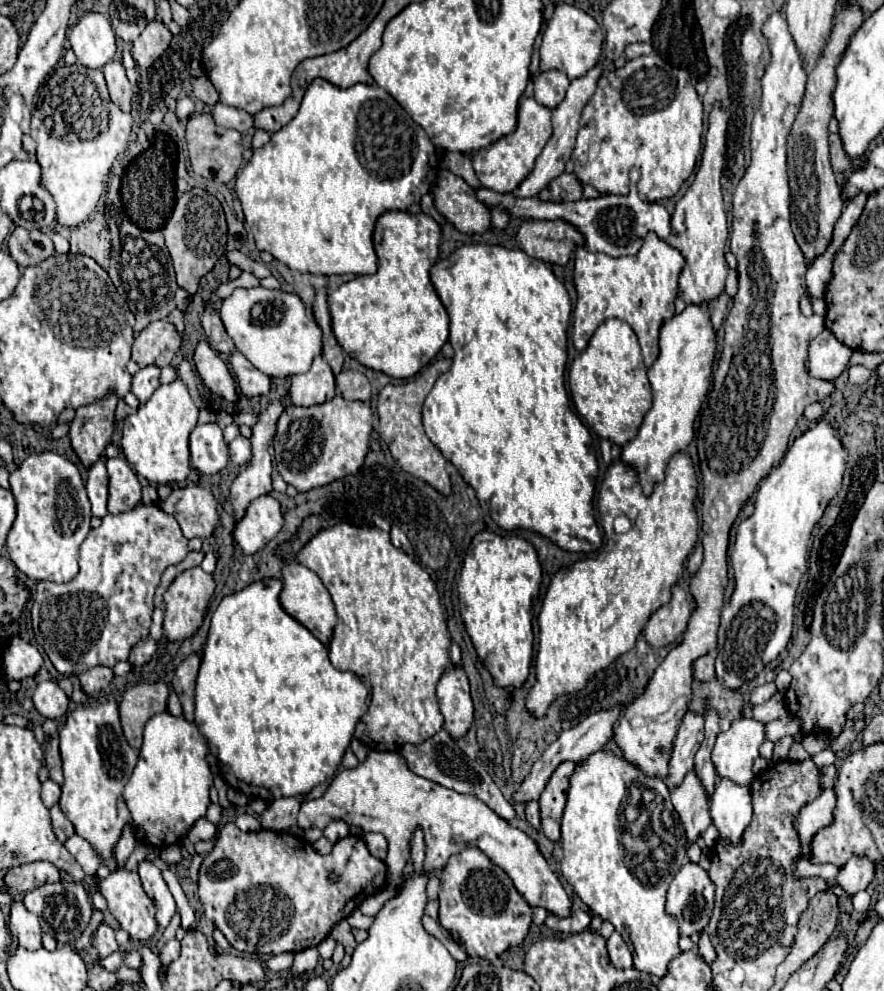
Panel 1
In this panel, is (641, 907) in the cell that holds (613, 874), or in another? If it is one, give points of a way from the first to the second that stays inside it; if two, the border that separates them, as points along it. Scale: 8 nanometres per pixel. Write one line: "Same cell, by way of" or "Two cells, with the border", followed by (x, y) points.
Same cell, by way of (629, 888)

